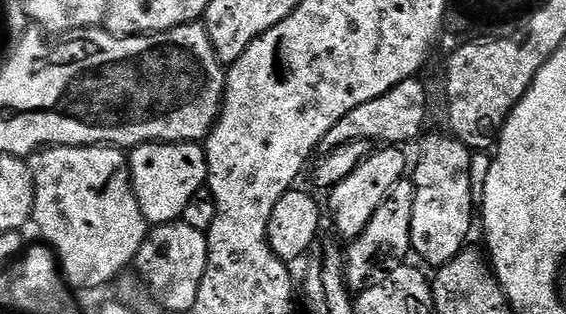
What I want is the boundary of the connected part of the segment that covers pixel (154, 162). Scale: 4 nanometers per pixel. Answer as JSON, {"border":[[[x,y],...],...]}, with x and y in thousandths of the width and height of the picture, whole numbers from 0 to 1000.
{"border":[[[269,449],[230,478],[231,592],[261,720],[290,717],[322,694],[334,634],[366,586],[366,481],[352,455]]]}

